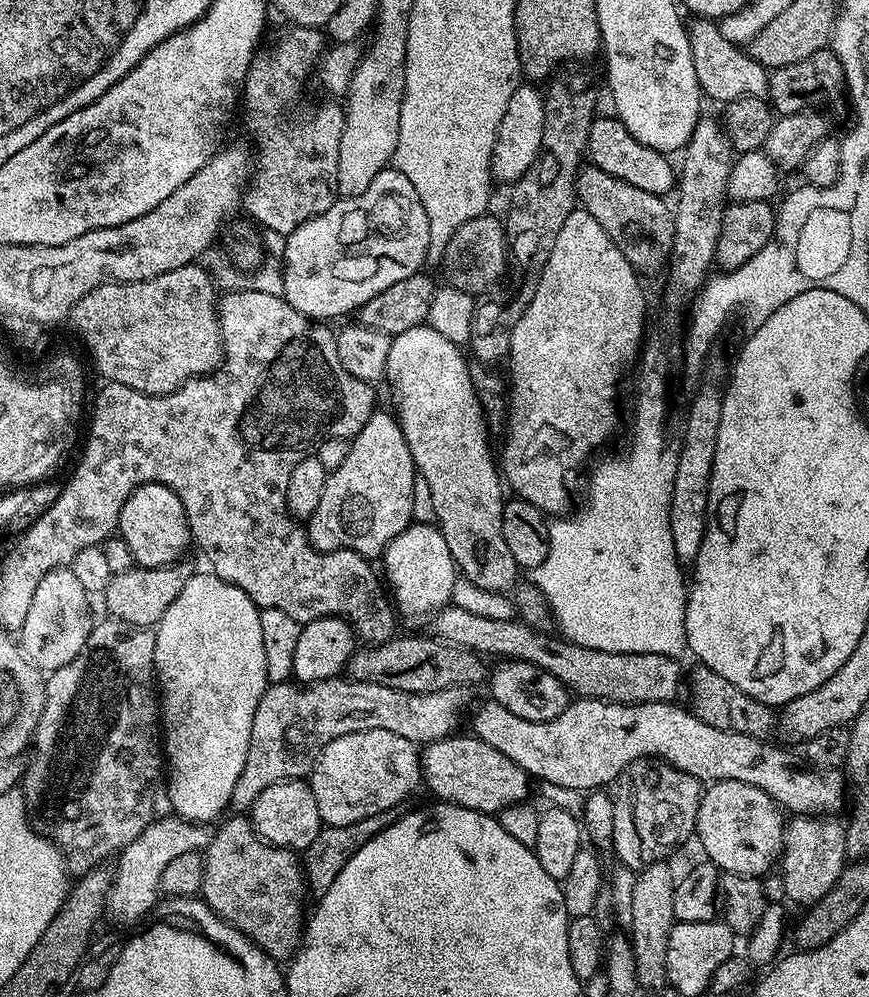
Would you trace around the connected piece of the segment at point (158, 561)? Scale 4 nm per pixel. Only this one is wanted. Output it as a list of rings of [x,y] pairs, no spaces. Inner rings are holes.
[[[143,484],[141,488],[135,488],[122,506],[122,514],[118,525],[118,536],[130,546],[130,554],[133,561],[141,568],[157,568],[174,564],[185,555],[188,544],[190,548],[190,533],[188,531],[188,519],[186,510],[182,510],[182,502],[178,502],[178,494],[161,484]]]

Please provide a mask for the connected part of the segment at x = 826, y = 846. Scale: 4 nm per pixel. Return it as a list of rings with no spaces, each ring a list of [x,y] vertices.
[[[796,814],[787,821],[784,830],[784,851],[778,864],[779,875],[786,882],[786,894],[791,903],[811,906],[818,903],[838,882],[846,867],[844,824],[824,814]]]

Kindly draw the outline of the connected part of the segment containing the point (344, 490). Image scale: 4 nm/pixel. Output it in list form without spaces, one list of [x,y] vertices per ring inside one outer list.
[[[388,410],[373,412],[360,433],[351,437],[346,462],[342,462],[338,470],[328,473],[322,499],[306,522],[308,541],[320,552],[337,552],[345,548],[360,558],[379,557],[388,543],[398,538],[398,534],[402,534],[402,530],[413,523],[412,495],[416,492],[416,484],[418,486],[416,466],[411,460],[410,448],[396,416]]]

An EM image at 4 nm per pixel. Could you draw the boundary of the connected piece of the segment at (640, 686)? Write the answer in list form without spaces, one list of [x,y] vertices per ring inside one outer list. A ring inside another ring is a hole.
[[[449,606],[440,609],[440,611],[437,612],[435,616],[431,617],[430,625],[431,624],[433,630],[436,631],[433,633],[435,633],[435,635],[439,637],[439,639],[449,644],[456,644],[459,648],[469,648],[471,652],[483,654],[485,657],[500,656],[496,658],[524,660],[527,664],[538,666],[540,668],[540,671],[542,672],[549,672],[550,674],[554,674],[554,678],[558,678],[558,682],[562,682],[564,684],[564,687],[568,689],[569,693],[575,694],[577,697],[586,700],[602,700],[605,704],[645,704],[646,702],[662,702],[663,704],[667,704],[677,699],[676,695],[679,694],[680,688],[682,692],[682,685],[686,680],[685,673],[680,673],[679,663],[681,661],[675,656],[663,656],[662,654],[610,654],[609,652],[607,652],[606,650],[602,650],[601,648],[587,648],[586,646],[578,646],[573,641],[559,638],[554,634],[553,636],[546,636],[548,634],[545,631],[531,628],[528,624],[524,623],[524,621],[519,618],[509,618],[507,620],[498,620],[496,618],[482,618],[480,614],[469,614],[466,610],[462,610],[461,608],[457,608],[455,606]]]

